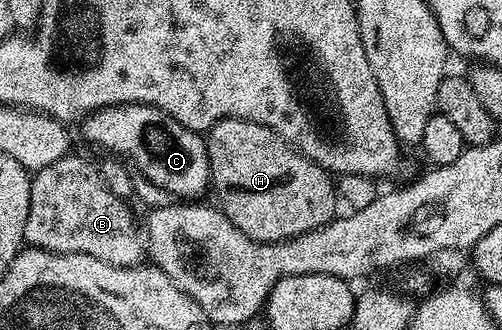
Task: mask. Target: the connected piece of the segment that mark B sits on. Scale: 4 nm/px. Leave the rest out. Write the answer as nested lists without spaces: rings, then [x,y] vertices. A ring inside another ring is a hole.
[[[69,154],[32,176],[24,244],[62,254],[90,254],[90,258],[132,268],[145,259],[146,240],[124,204],[125,197],[106,190],[95,163]]]

